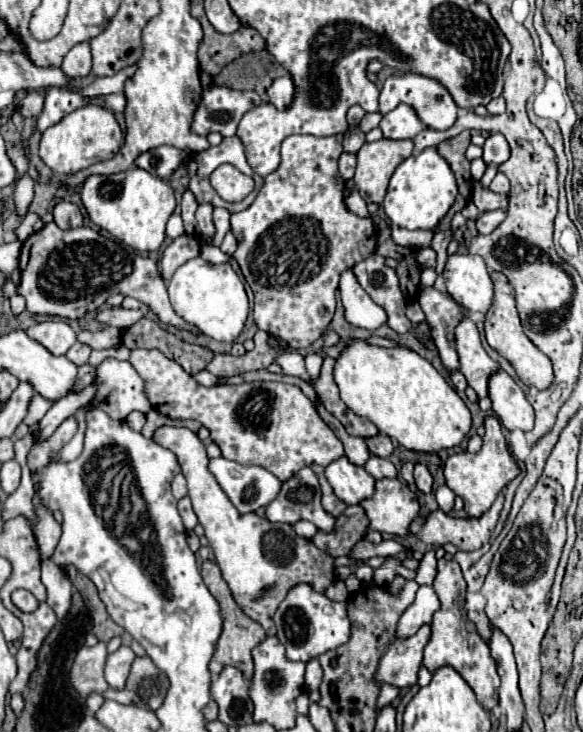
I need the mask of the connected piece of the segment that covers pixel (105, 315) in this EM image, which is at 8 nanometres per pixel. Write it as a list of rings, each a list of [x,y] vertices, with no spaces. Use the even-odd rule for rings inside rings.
[[[114,307],[114,309],[98,309],[94,319],[104,325],[114,325],[118,329],[128,329],[136,321],[144,317],[144,309],[124,309],[124,307]]]

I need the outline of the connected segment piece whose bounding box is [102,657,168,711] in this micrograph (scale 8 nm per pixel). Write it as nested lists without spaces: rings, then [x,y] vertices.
[[[136,657],[126,679],[124,689],[108,689],[104,691],[104,699],[118,701],[122,705],[138,705],[150,711],[156,711],[168,691],[168,679],[164,673],[156,669],[150,657]]]

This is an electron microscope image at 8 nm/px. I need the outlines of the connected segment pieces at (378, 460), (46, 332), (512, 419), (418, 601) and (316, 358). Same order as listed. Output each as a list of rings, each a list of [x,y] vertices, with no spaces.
[[[370,455],[370,459],[366,461],[364,469],[366,469],[376,481],[380,481],[380,479],[388,479],[388,477],[394,479],[394,477],[398,475],[396,467],[394,467],[388,459],[382,459],[382,457],[376,457],[376,455]]]
[[[44,321],[26,329],[26,333],[52,355],[64,355],[76,343],[76,333],[66,321]]]
[[[498,371],[496,375],[492,375],[488,391],[494,415],[500,419],[502,427],[506,427],[508,431],[530,431],[534,427],[534,409],[528,403],[524,391],[508,373]]]
[[[422,585],[416,593],[414,603],[404,611],[404,615],[400,617],[396,635],[398,637],[410,637],[414,635],[422,625],[432,621],[432,615],[440,609],[440,601],[438,595],[434,593],[432,587]]]
[[[308,353],[306,355],[306,369],[308,369],[310,377],[316,377],[318,375],[320,365],[322,365],[322,355],[318,355],[318,353]]]

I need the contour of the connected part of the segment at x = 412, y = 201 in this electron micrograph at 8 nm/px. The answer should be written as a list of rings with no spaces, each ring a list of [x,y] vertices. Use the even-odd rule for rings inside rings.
[[[428,147],[420,153],[410,155],[396,167],[382,207],[390,223],[396,227],[434,229],[452,207],[456,195],[458,195],[458,187],[448,161],[434,147]]]

